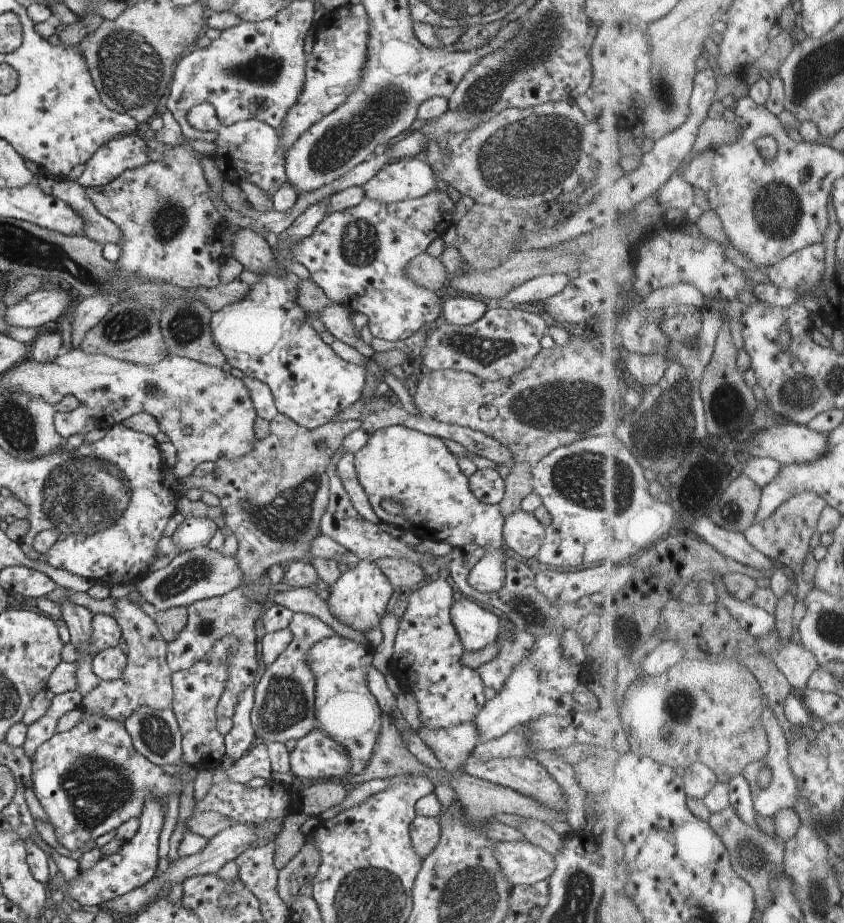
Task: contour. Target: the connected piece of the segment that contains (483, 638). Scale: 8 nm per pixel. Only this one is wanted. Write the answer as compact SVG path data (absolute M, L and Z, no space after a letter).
M461 598L453 600L451 621L466 652L479 651L495 642L500 632L499 618L474 602Z

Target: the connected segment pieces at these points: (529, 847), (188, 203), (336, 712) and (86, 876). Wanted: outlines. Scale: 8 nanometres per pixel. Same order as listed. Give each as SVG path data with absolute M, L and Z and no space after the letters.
M527 840L518 842L499 842L495 848L507 881L514 885L533 885L548 880L555 871L555 858Z
M183 144L164 151L163 160L151 161L137 169L128 169L104 186L86 187L85 193L93 205L106 218L109 218L123 232L121 255L117 268L109 275L109 282L99 288L99 294L92 298L81 298L71 318L71 348L78 349L87 332L94 328L109 313L110 307L119 294L136 281L160 281L170 283L183 289L214 288L221 286L220 268L227 259L222 253L223 220L210 199L209 184L206 182L202 165L191 145Z
M334 633L313 644L305 658L315 678L317 727L346 749L351 758L350 775L361 773L370 762L376 737L381 730L383 711L365 681L366 669L372 665L373 655L373 648L364 649L358 642Z
M157 798L145 802L142 814L139 816L139 827L136 834L120 848L120 851L110 856L102 856L90 869L80 871L76 878L68 882L60 871L54 871L53 878L43 883L50 896L59 898L68 893L82 906L94 905L102 907L115 897L133 891L136 887L145 885L156 876L159 859L159 838L165 818Z

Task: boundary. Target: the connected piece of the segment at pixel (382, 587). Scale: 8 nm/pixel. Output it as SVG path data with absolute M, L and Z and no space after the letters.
M356 561L357 565L353 568L344 568L338 581L336 581L332 586L332 592L327 599L327 607L329 608L330 614L339 620L343 625L354 629L355 631L365 633L367 630L372 630L372 628L378 628L382 622L384 616L386 615L386 606L390 602L390 597L394 592L395 588L393 584L389 581L389 578L383 573L378 562L372 561Z

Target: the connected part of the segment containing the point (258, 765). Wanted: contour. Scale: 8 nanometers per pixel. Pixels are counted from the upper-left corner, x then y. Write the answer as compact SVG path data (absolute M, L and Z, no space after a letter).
M265 742L254 746L240 760L235 761L229 770L218 770L217 779L225 779L237 783L248 783L254 777L270 780L271 760Z

